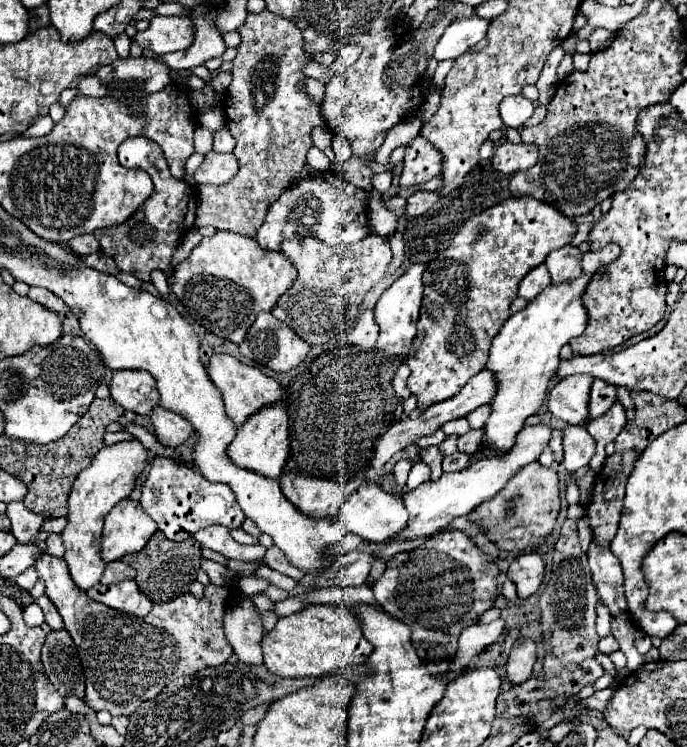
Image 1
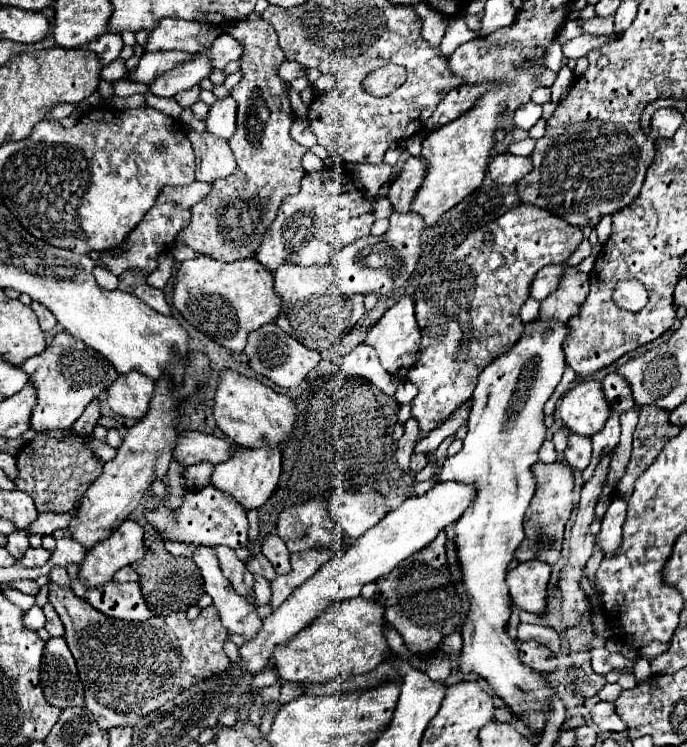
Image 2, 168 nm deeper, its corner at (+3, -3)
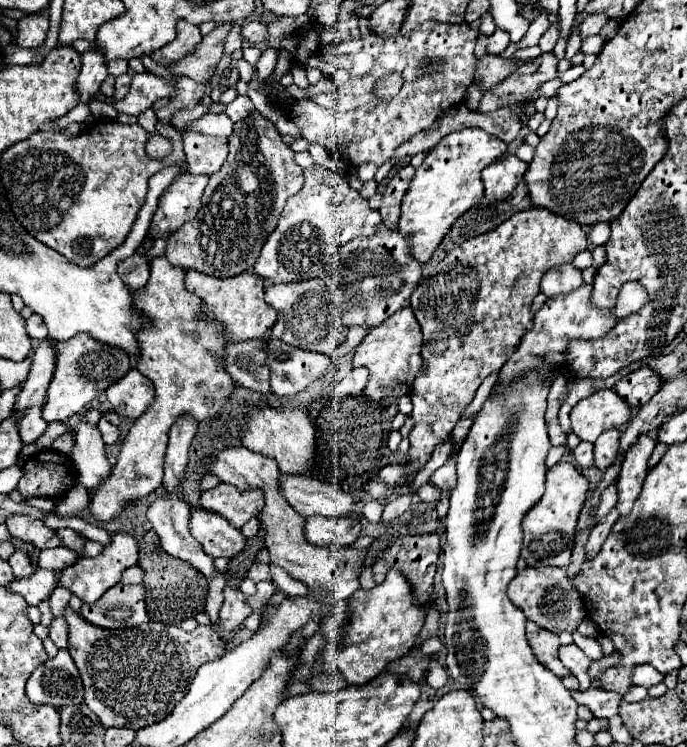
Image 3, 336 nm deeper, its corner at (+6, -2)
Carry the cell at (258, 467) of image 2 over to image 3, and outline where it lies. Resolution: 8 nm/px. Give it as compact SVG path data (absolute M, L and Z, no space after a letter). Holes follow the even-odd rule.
M220 483L218 487L202 493L200 505L206 511L222 515L232 527L240 529L252 517L258 517L264 507L264 495L262 491L238 491L236 487Z

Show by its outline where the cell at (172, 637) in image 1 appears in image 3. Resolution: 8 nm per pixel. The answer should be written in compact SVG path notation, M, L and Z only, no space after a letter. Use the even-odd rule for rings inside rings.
M70 607L66 609L68 621L68 643L70 655L80 671L84 683L84 701L86 705L100 717L100 723L108 727L130 727L134 731L158 723L170 715L176 703L186 695L190 687L190 679L194 679L200 665L208 661L216 661L224 655L224 643L214 631L214 625L198 625L194 633L186 633L176 625L162 625L162 623L144 623L142 627L130 627L122 631L106 631L98 627L90 627L84 623L80 615L76 615Z

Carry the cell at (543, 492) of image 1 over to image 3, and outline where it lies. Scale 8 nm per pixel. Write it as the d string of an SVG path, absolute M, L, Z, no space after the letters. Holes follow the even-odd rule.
M558 463L552 469L548 469L544 497L522 519L522 531L524 531L522 559L530 567L546 567L546 565L566 567L566 565L570 565L576 523L578 523L578 515L584 507L588 489L590 489L588 479L574 465Z

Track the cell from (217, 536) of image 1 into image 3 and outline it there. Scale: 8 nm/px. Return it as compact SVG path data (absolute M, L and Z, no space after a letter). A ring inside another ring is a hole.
M226 585L224 605L220 609L220 619L218 619L218 631L220 631L220 637L226 645L234 643L236 629L252 613L252 609L244 603L244 599L246 599L246 595L240 589L234 589L234 587Z

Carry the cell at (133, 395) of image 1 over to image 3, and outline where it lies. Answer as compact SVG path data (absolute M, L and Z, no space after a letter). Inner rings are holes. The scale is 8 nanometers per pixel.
M130 369L126 379L106 389L106 395L118 415L138 419L154 401L154 385L138 369Z

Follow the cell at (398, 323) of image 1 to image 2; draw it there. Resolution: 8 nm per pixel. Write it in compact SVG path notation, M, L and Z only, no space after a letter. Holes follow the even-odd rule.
M401 296L401 300L393 304L379 318L375 326L369 328L365 342L377 350L379 362L387 372L397 374L399 370L407 370L409 366L413 366L417 362L417 352L419 352L419 342L421 342L421 332L415 322L415 300L411 296Z

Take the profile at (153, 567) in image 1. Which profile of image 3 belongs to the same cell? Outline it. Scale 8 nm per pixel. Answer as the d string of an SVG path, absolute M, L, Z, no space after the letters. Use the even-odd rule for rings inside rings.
M148 531L140 541L138 565L144 571L142 585L146 589L146 611L152 621L160 621L164 625L176 625L182 619L196 617L196 613L204 611L208 597L208 579L200 571L196 571L190 563L166 555L158 545L158 537L154 531Z

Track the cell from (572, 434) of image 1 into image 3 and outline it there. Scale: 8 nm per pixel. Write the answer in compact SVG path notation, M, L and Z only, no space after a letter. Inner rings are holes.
M582 441L576 449L574 449L574 457L576 457L576 463L586 469L586 467L594 467L594 455L592 455L594 447L592 443Z

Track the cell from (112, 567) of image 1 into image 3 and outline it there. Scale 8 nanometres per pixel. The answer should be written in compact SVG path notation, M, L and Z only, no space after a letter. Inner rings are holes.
M134 565L134 567L130 567L130 569L126 569L126 571L122 573L122 583L126 583L126 585L142 583L142 577L144 577L144 571L142 571L138 565Z

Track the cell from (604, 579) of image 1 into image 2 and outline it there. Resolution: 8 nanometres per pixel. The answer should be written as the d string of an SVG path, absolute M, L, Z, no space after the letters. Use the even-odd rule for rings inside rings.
M613 498L601 520L601 530L595 538L595 546L601 548L605 556L613 556L613 552L617 552L621 546L621 526L625 520L625 512L627 512L627 502Z

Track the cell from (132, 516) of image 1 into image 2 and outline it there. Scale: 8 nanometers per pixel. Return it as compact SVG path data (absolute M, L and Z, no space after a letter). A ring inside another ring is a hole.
M125 520L109 538L97 542L81 562L79 578L89 586L103 586L113 572L143 556L143 528L135 520Z

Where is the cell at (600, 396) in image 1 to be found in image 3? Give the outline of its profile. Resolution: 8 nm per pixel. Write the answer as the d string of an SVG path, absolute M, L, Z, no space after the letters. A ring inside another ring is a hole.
M642 367L630 375L626 375L622 381L616 383L614 391L630 405L630 407L642 407L648 403L654 393L658 393L662 387L662 379L656 371L650 367Z

